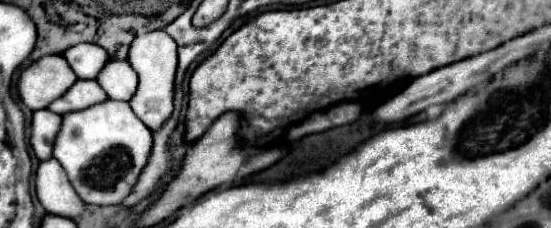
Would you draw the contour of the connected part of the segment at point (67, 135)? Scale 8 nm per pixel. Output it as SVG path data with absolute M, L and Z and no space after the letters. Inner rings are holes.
M106 100L98 106L62 114L62 126L54 138L52 156L62 164L76 194L86 204L110 206L120 204L132 190L148 162L152 148L152 132L132 112L128 102Z

